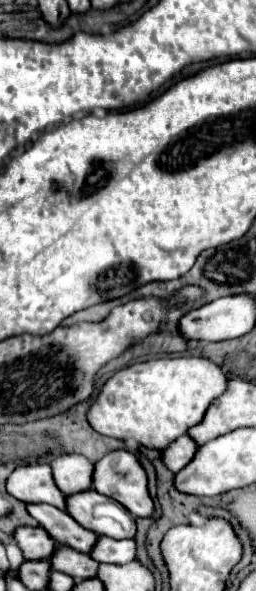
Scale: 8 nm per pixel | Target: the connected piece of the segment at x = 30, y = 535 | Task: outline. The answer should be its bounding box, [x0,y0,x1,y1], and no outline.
[16,528,58,560]

